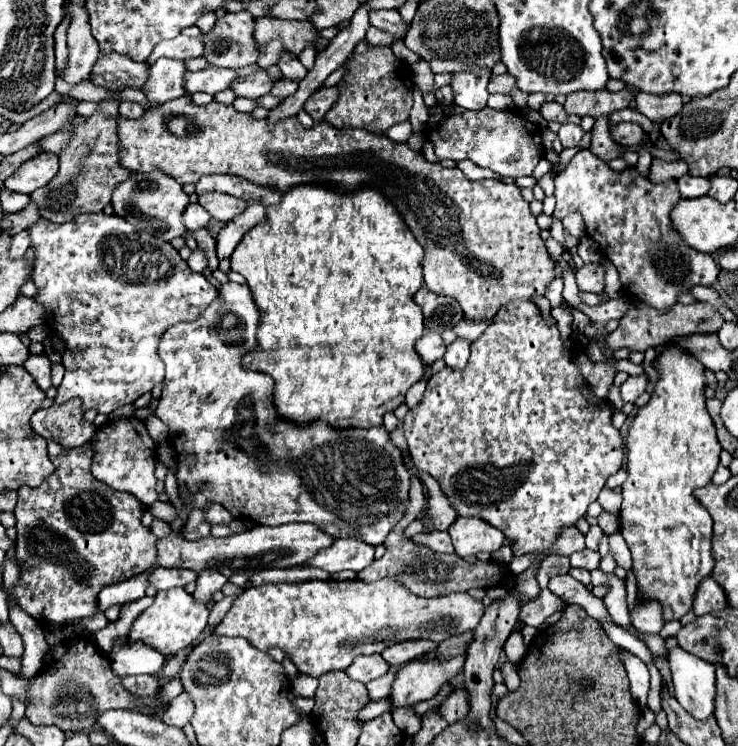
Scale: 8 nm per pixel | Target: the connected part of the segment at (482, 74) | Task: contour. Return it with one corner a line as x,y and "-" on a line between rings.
491,69
475,71
459,71
451,73
449,87
453,89
455,105
463,109
483,109
489,97
487,83
491,79

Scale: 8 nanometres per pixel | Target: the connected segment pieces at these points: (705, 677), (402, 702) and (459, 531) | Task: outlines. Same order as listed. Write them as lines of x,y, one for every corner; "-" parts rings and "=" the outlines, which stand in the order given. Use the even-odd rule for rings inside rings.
681,647
669,649
673,693
695,719
707,719
715,709
715,665
689,655
=
457,655
453,659
423,657
409,661
397,671
391,691
393,707
411,707
419,701
433,699
443,685
455,681
463,669
463,663
465,655
=
457,517
455,523
447,529
451,535
455,553
459,557
477,555
479,551
497,551
505,543
503,531
495,529
479,517

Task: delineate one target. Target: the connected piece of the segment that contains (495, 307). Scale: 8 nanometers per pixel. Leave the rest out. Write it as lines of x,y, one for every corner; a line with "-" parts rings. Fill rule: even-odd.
189,95
151,107
139,119
119,115
117,133
119,159
125,169
159,169
181,185
197,183
205,173
231,173
281,191
301,183
337,183
343,191
351,191
367,183
379,189
401,211
401,217
425,249
425,287
437,295
453,297
467,319
485,319
485,323
493,323
497,311
505,307
505,303
513,299
533,301
535,297
543,297
549,283
555,279
555,263
539,237
535,217
531,215
529,203
521,197
517,185
507,185
497,179
469,181
457,167
443,167
439,163
425,161
425,157
409,149
407,143
395,143
381,133
369,133
365,129
335,129
325,121
305,129
295,117
285,119
275,127
267,125
265,119
253,119
249,113
237,113
231,105
225,107
211,101
209,105
199,107

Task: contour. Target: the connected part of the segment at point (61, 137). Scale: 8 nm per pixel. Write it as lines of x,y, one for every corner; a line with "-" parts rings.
57,131
53,135
47,135
45,139
39,139
39,147
41,151
49,151
49,153
59,153
67,141
69,141
69,131

